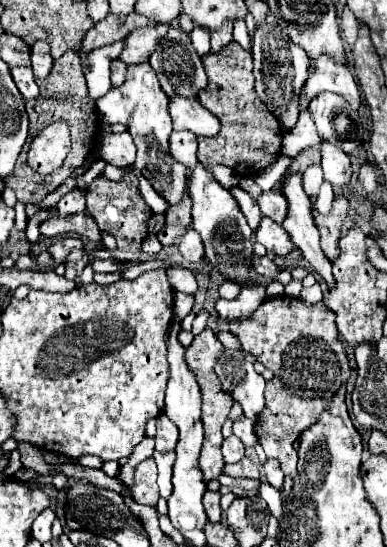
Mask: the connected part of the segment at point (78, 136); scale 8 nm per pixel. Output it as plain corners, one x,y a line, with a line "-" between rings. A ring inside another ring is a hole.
67,50
59,60
55,60
53,68
51,68
51,74
45,80
39,80
39,88
41,88
41,94
37,96
37,100
25,102
25,108
27,108
27,114
29,114
29,138
27,138
27,142
31,142
45,126
49,126
49,124
53,124
57,120
65,120
69,124
69,130
71,130
73,148
71,148
71,152
67,156
67,162
57,172
47,174
47,176
41,176
41,174
35,172
35,174
29,176
29,182
33,182
33,184
27,190
17,192
17,198
21,202
41,202
53,188
61,186
65,182
65,178
75,168
79,168
85,162
85,158
89,158
89,154
91,154
91,150
95,146
97,130
99,130
99,118
97,118
95,102
93,102
93,98
89,98
87,84
85,84
85,78
83,78
83,70
81,70
77,52

